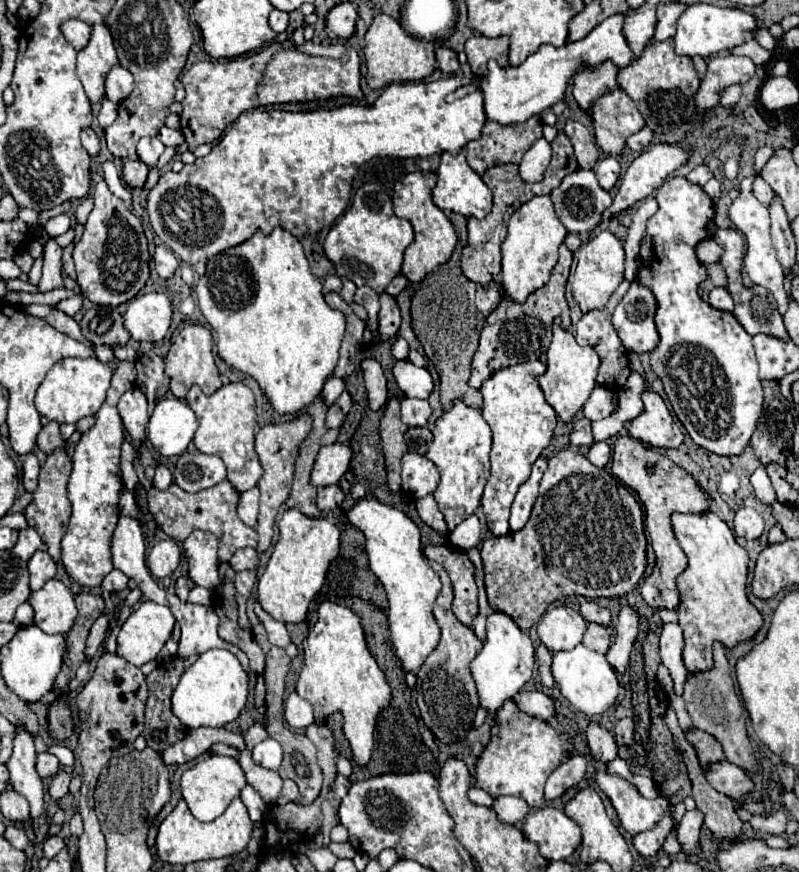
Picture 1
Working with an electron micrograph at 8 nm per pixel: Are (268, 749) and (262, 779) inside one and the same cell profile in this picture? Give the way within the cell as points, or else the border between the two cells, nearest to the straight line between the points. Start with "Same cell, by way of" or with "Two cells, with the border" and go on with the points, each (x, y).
Two cells, with the border (251, 763), (258, 764), (259, 766), (266, 768), (267, 770), (278, 772)

